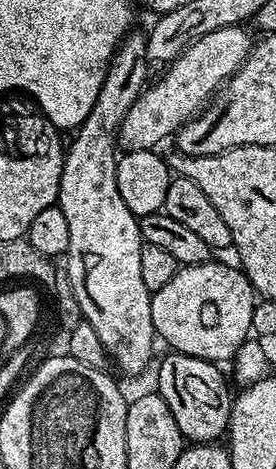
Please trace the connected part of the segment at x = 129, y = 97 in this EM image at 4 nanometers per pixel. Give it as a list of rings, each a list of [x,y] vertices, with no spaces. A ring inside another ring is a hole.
[[[135,29],[122,36],[115,55],[107,67],[105,81],[101,81],[101,93],[97,93],[97,101],[89,117],[85,117],[83,124],[74,132],[75,140],[66,148],[57,200],[57,206],[61,209],[61,213],[65,213],[65,221],[69,225],[69,249],[65,256],[65,266],[67,280],[79,306],[80,316],[100,337],[108,360],[112,364],[115,362],[127,375],[139,375],[150,365],[151,354],[155,351],[155,343],[157,344],[151,312],[152,292],[147,290],[145,281],[141,278],[141,249],[144,242],[139,220],[131,212],[129,205],[125,205],[125,200],[121,197],[121,189],[117,189],[115,168],[119,127],[133,103],[147,87],[149,83],[147,71],[149,72],[147,37],[142,30],[139,32]]]

